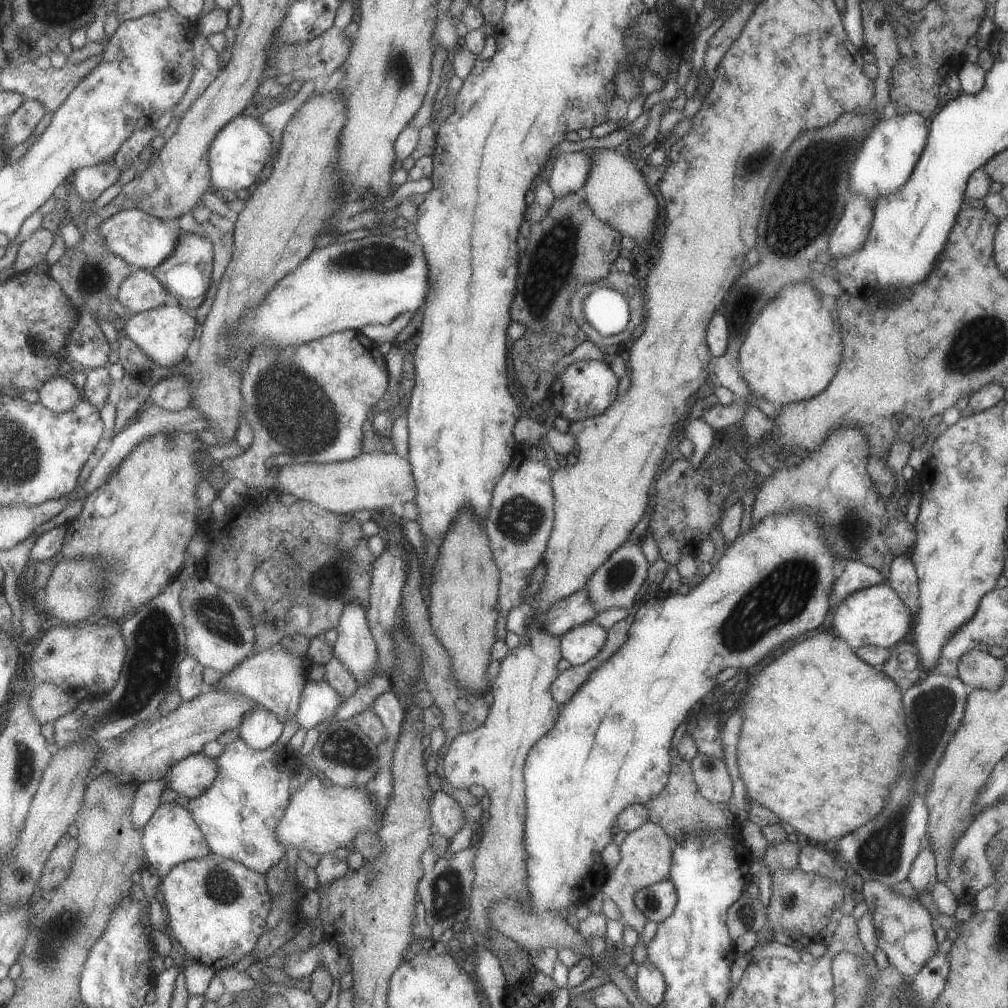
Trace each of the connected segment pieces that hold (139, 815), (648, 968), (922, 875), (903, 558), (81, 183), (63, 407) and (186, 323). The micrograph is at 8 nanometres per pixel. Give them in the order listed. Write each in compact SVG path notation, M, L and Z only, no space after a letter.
M168 776L162 780L150 780L140 785L140 792L138 792L136 806L134 807L134 822L138 824L138 828L145 828L154 818L158 809L163 805L162 794L168 788L170 788Z
M646 960L646 964L637 965L636 987L638 994L650 1006L658 1007L658 1004L662 1002L662 998L664 998L664 992L666 992L667 988L665 976L650 960Z
M928 836L922 841L920 854L914 860L912 872L908 874L907 880L912 884L917 896L920 896L920 892L922 891L931 893L934 890L934 886L936 886L936 882L938 882L936 856L932 854Z
M906 554L897 556L890 566L886 582L896 590L906 606L915 615L920 606L918 576L912 558Z
M116 160L98 166L83 168L74 175L74 186L82 202L95 202L122 178Z
M71 376L54 378L40 391L40 402L60 414L74 412L84 399L84 391L74 384Z
M164 305L160 308L140 312L136 315L131 315L127 318L128 322L124 330L134 342L146 350L146 354L160 366L166 368L175 367L180 364L190 350L190 344L196 336L196 328L201 325L195 313L189 311L187 308L178 306Z

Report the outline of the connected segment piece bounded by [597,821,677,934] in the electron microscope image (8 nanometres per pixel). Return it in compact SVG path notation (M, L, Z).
M652 821L642 824L640 828L628 833L620 846L620 863L616 869L609 871L606 882L597 891L598 894L607 894L614 901L622 916L621 924L632 926L638 934L642 934L642 930L646 928L649 920L642 914L642 911L638 910L636 894L638 890L642 890L646 886L670 878L672 864L674 864L672 854L674 854L676 845L677 842L664 832L662 826L658 826Z

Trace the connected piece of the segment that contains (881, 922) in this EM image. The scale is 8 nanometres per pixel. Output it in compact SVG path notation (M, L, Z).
M878 881L863 882L863 895L868 913L872 914L877 946L888 957L890 965L906 978L913 978L938 952L934 937L933 917L918 898L911 898Z

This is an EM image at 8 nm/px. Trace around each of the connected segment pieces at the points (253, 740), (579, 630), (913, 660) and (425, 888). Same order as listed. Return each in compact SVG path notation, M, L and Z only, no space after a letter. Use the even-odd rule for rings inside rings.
M266 707L256 708L254 714L239 728L241 738L256 750L268 750L284 734L284 722Z
M593 622L582 624L562 637L563 655L572 666L583 665L597 656L606 640L605 627Z
M911 641L898 642L889 648L890 658L883 666L883 671L905 691L924 677L924 668L918 661L916 644Z
M472 845L458 854L447 854L439 858L434 872L426 873L421 882L421 900L427 908L426 920L433 929L434 937L440 941L444 932L454 928L458 922L467 922L472 916L475 880L478 876L476 860L479 848Z

